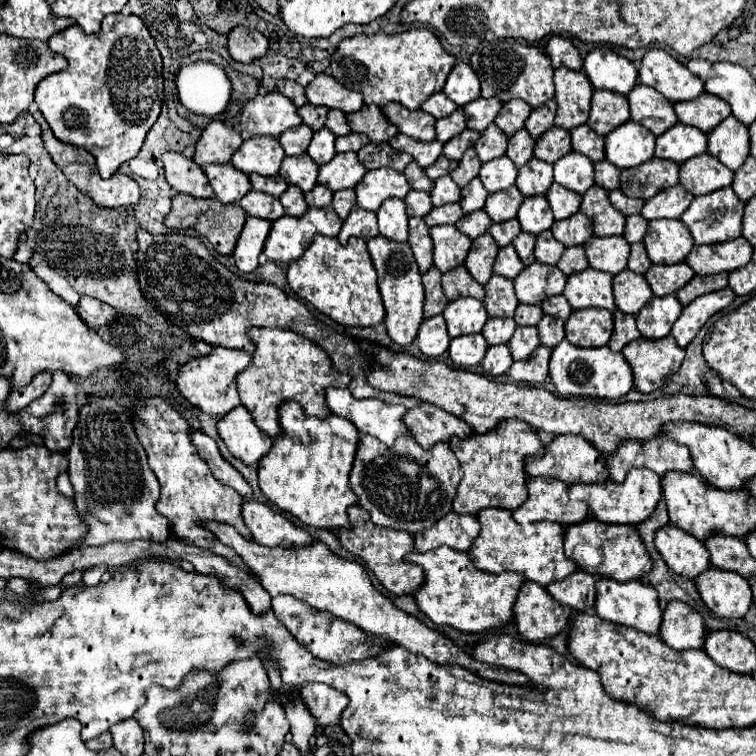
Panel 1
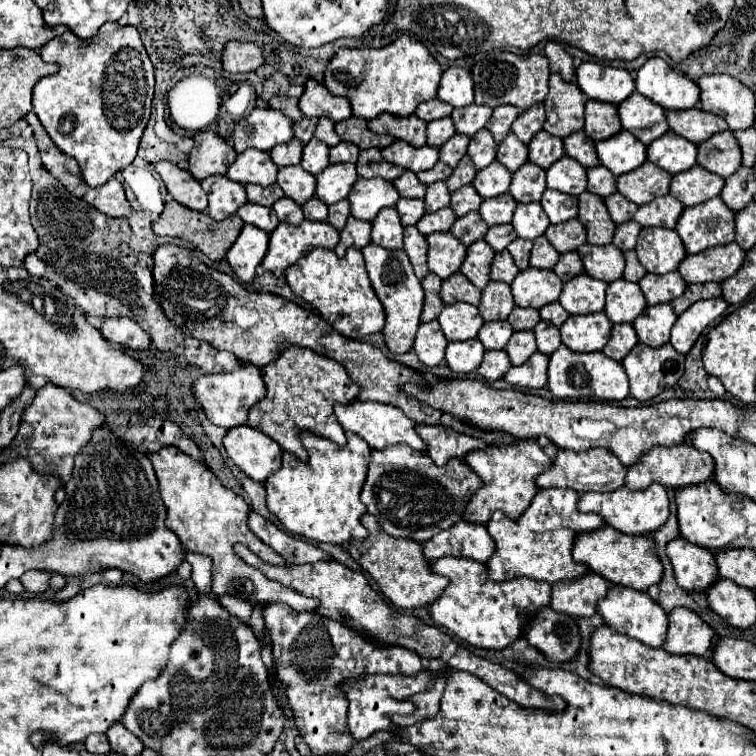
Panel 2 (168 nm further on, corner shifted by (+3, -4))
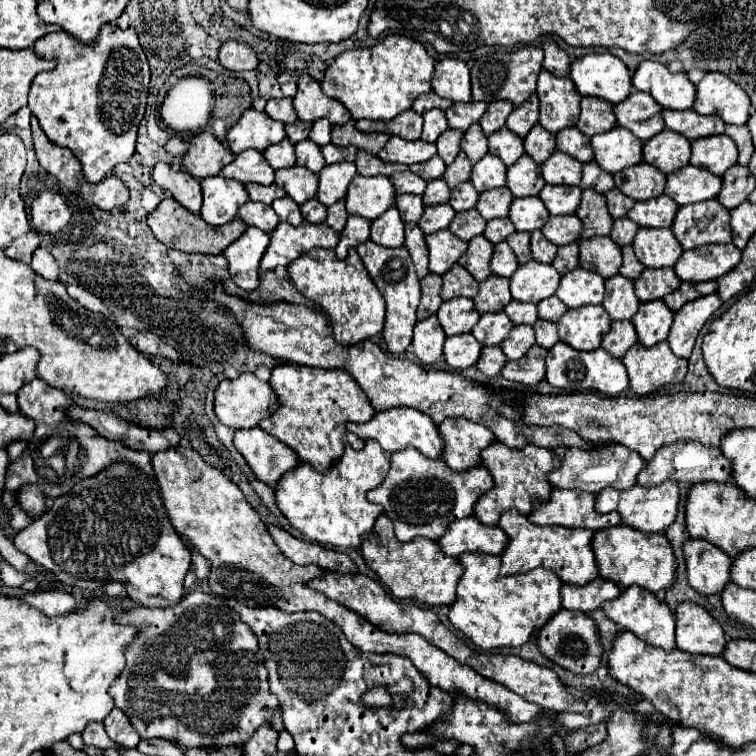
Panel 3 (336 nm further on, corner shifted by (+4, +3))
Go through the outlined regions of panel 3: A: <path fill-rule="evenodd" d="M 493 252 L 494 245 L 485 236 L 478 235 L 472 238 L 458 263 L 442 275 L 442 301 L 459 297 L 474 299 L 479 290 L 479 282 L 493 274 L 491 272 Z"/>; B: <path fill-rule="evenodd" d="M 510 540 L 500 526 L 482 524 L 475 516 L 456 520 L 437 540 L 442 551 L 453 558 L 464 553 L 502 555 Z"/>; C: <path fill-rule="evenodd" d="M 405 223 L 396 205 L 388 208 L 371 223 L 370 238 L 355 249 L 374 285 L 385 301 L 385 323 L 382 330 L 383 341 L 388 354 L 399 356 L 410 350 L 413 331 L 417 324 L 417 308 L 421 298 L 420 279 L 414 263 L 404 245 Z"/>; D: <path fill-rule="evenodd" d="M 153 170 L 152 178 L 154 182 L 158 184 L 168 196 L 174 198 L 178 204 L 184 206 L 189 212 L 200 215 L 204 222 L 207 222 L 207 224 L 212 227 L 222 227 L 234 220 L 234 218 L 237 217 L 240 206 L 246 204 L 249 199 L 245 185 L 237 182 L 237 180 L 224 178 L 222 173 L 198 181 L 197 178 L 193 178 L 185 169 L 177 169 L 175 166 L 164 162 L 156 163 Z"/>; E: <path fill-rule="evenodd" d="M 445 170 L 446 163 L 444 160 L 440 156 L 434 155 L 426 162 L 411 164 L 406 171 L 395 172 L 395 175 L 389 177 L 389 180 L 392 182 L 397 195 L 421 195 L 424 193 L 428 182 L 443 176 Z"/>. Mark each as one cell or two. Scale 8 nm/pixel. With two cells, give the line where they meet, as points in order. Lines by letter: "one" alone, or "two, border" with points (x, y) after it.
A: two, border (457, 263), (468, 272), (478, 282)
B: one
C: two, border (368, 239), (387, 247), (402, 245)
D: two, border (200, 181), (202, 202), (199, 214)
E: two, border (408, 167), (417, 175), (427, 182)

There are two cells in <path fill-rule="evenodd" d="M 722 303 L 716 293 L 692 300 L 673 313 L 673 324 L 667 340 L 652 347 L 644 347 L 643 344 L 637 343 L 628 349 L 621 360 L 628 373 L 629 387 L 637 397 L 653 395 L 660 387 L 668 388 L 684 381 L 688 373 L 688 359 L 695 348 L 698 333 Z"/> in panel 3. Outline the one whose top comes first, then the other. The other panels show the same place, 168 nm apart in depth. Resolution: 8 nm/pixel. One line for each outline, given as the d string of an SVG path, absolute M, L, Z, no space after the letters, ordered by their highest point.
M716 293L710 294L684 304L673 313L673 324L667 341L676 356L690 359L698 333L722 303Z
M667 340L652 347L634 344L621 360L628 373L629 387L637 397L682 383L688 373L688 359L676 356Z

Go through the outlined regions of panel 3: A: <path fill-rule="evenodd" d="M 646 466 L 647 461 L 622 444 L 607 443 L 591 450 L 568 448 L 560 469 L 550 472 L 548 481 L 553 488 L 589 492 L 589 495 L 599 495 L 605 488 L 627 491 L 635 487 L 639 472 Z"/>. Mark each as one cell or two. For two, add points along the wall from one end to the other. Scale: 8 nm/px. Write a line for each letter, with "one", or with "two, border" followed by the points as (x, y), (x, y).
A: one

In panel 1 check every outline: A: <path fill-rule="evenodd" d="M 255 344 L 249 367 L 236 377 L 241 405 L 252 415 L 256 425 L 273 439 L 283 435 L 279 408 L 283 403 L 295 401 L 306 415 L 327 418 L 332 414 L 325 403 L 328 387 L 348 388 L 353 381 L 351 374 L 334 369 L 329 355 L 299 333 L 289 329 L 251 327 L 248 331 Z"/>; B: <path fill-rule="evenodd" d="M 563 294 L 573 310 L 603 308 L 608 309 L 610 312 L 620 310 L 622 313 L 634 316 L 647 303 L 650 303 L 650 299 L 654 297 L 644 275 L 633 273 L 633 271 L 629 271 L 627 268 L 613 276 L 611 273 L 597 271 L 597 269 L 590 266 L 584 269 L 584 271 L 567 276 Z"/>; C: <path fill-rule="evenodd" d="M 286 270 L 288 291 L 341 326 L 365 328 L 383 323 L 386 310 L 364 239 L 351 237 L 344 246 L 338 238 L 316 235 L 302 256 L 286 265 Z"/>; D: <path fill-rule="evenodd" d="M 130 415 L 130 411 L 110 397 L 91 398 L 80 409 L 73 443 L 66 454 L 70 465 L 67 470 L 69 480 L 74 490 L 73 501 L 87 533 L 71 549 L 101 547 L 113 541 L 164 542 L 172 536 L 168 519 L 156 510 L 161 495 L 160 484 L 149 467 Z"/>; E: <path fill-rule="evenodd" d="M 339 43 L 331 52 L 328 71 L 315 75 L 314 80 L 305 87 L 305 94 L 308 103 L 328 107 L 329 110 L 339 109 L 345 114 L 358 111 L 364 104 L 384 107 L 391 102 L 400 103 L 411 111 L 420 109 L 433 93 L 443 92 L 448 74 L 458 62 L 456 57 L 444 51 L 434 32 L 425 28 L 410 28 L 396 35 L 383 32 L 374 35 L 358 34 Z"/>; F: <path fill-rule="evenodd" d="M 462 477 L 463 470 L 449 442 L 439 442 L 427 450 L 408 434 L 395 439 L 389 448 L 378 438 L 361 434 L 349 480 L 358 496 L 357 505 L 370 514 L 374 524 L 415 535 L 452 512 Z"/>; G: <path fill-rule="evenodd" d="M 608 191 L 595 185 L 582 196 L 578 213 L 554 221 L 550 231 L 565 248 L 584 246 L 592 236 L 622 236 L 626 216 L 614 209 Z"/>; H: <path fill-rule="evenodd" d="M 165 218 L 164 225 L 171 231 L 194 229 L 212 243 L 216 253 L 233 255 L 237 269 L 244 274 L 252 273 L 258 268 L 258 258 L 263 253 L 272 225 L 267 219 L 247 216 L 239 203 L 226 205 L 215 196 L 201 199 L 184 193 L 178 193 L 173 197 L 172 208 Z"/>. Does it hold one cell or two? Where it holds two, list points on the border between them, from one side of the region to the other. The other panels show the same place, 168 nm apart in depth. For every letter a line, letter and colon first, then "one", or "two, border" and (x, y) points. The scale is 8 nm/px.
A: one
B: two, border (613, 276), (612, 293), (616, 309)
C: one
D: one
E: two, border (327, 72), (342, 85), (356, 90), (362, 96), (362, 100), (365, 103)
F: one
G: two, border (579, 211), (591, 221), (593, 235)
H: two, border (247, 216), (239, 232), (233, 254)

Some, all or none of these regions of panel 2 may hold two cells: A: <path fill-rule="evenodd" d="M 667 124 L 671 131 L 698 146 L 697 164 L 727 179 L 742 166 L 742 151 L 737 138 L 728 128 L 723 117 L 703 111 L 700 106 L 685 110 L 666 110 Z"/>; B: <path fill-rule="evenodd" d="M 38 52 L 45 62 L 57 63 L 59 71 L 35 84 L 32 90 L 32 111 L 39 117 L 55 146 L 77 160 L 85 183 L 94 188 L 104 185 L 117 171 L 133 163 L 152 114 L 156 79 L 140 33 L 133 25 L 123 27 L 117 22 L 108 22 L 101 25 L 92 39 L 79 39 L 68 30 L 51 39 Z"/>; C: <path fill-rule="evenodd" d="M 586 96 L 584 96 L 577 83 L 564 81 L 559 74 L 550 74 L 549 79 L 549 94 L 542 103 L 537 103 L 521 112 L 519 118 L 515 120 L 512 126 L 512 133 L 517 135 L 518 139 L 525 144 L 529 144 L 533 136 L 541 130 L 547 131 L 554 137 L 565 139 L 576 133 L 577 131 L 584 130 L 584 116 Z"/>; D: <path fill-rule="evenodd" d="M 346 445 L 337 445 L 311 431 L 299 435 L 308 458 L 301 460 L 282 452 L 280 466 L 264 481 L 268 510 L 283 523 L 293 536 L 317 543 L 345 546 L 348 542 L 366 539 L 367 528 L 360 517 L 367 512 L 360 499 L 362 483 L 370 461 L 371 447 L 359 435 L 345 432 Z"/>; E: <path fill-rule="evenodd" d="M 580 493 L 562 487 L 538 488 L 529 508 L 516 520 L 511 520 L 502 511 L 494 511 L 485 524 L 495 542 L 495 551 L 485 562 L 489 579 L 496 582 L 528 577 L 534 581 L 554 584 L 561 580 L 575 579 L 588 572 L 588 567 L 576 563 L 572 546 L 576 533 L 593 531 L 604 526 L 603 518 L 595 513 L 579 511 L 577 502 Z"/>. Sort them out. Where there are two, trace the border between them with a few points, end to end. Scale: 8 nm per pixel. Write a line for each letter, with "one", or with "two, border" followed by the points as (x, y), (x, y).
A: two, border (728, 128), (718, 130), (698, 146)
B: one
C: two, border (544, 102), (545, 116), (544, 129)
D: one
E: two, border (516, 520), (516, 524), (521, 528), (538, 532), (565, 527), (575, 533)

